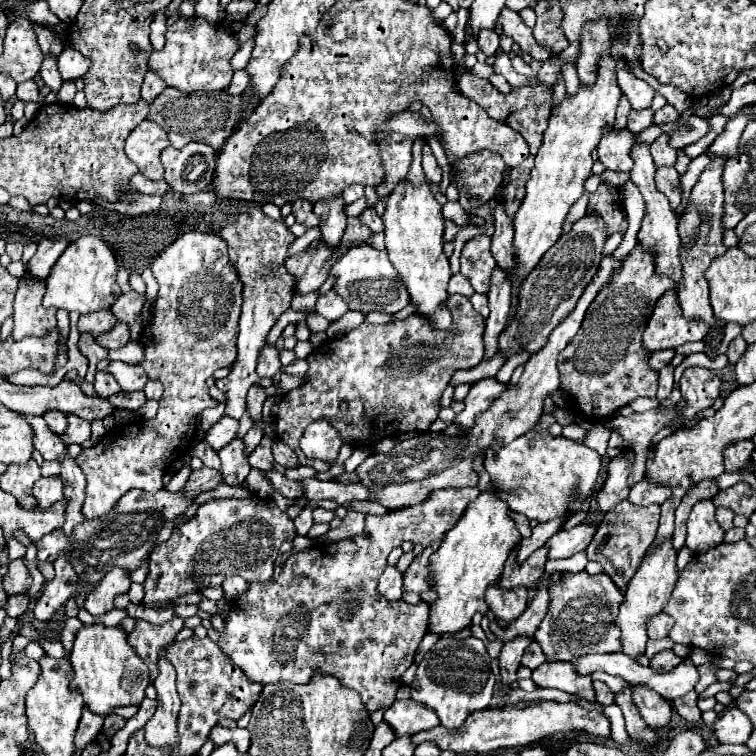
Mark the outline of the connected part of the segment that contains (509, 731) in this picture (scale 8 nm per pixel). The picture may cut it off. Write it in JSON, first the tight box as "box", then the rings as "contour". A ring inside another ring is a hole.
{"box":[412,700,610,754],"contour":[[[520,700],[512,706],[490,706],[484,710],[478,710],[476,714],[470,714],[464,722],[464,726],[456,730],[448,730],[444,726],[436,726],[430,730],[422,730],[412,736],[412,742],[422,744],[424,740],[436,742],[440,750],[454,750],[458,754],[490,754],[498,748],[518,748],[518,746],[530,746],[546,738],[554,736],[566,736],[584,732],[586,736],[596,738],[610,738],[610,720],[600,712],[584,710],[576,704],[558,704],[558,702],[544,702],[544,700]]]}

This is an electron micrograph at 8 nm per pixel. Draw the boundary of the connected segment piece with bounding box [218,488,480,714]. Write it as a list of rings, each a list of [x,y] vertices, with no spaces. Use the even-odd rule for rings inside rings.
[[[478,488],[436,490],[420,504],[388,510],[384,516],[366,514],[366,528],[360,536],[332,544],[314,544],[304,552],[290,554],[276,580],[250,584],[250,590],[232,602],[218,646],[254,682],[274,684],[288,680],[294,684],[308,684],[312,676],[328,674],[336,676],[344,688],[356,690],[370,714],[388,708],[396,700],[396,692],[402,686],[402,674],[412,666],[418,644],[428,630],[428,604],[414,606],[406,604],[404,600],[386,602],[380,598],[376,582],[386,568],[388,554],[396,546],[410,540],[412,544],[426,548],[442,540],[444,530],[448,530],[448,526],[460,518],[468,502],[476,500],[476,494],[480,494]]]

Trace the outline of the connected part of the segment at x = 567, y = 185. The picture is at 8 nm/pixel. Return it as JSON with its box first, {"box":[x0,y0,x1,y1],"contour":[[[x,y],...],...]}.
{"box":[506,22,692,284],"contour":[[[632,22],[626,44],[618,38],[612,38],[612,54],[600,62],[598,80],[594,86],[580,86],[576,96],[566,96],[566,100],[556,108],[548,120],[548,128],[542,134],[542,146],[536,154],[536,164],[532,168],[532,178],[526,184],[526,196],[520,204],[520,210],[514,216],[514,256],[516,264],[512,270],[506,270],[512,284],[522,282],[546,254],[546,250],[560,238],[566,216],[572,204],[584,194],[584,182],[592,176],[592,150],[602,138],[602,128],[614,124],[616,106],[620,100],[620,86],[616,84],[616,58],[626,58],[632,72],[646,81],[655,91],[672,104],[679,113],[691,106],[692,98],[680,88],[656,83],[656,79],[640,68],[640,38],[638,22]]]}

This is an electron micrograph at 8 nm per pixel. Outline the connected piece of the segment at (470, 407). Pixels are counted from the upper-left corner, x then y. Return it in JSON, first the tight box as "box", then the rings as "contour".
{"box":[454,376,508,430],"contour":[[[494,376],[492,378],[482,378],[478,380],[472,388],[470,394],[466,396],[464,412],[454,418],[454,424],[458,424],[462,430],[464,426],[472,426],[472,420],[476,414],[484,412],[508,386],[504,382],[498,382]]]}

